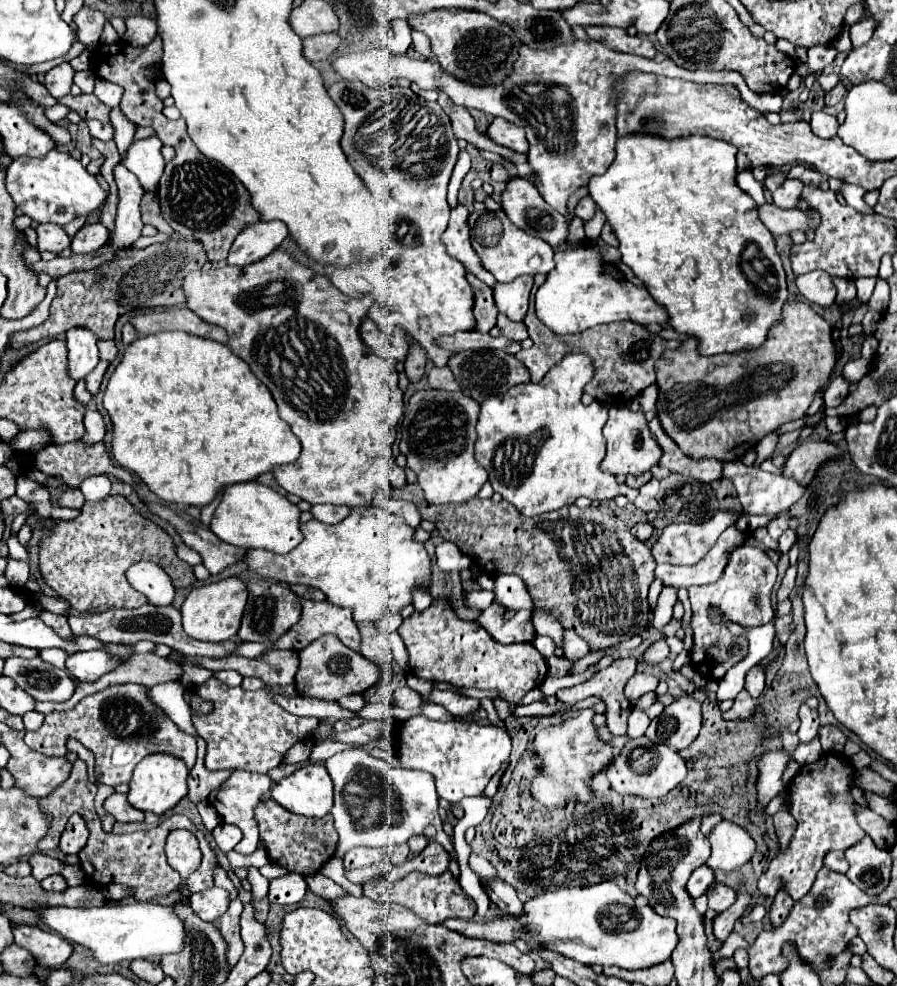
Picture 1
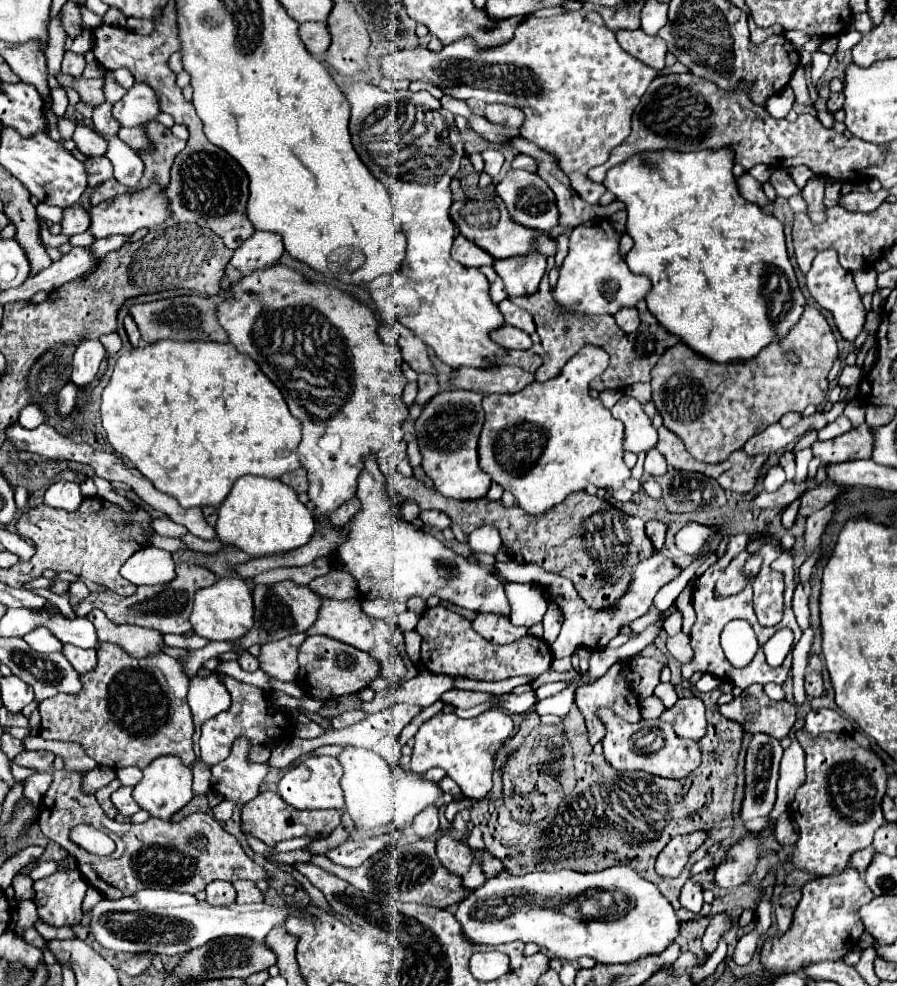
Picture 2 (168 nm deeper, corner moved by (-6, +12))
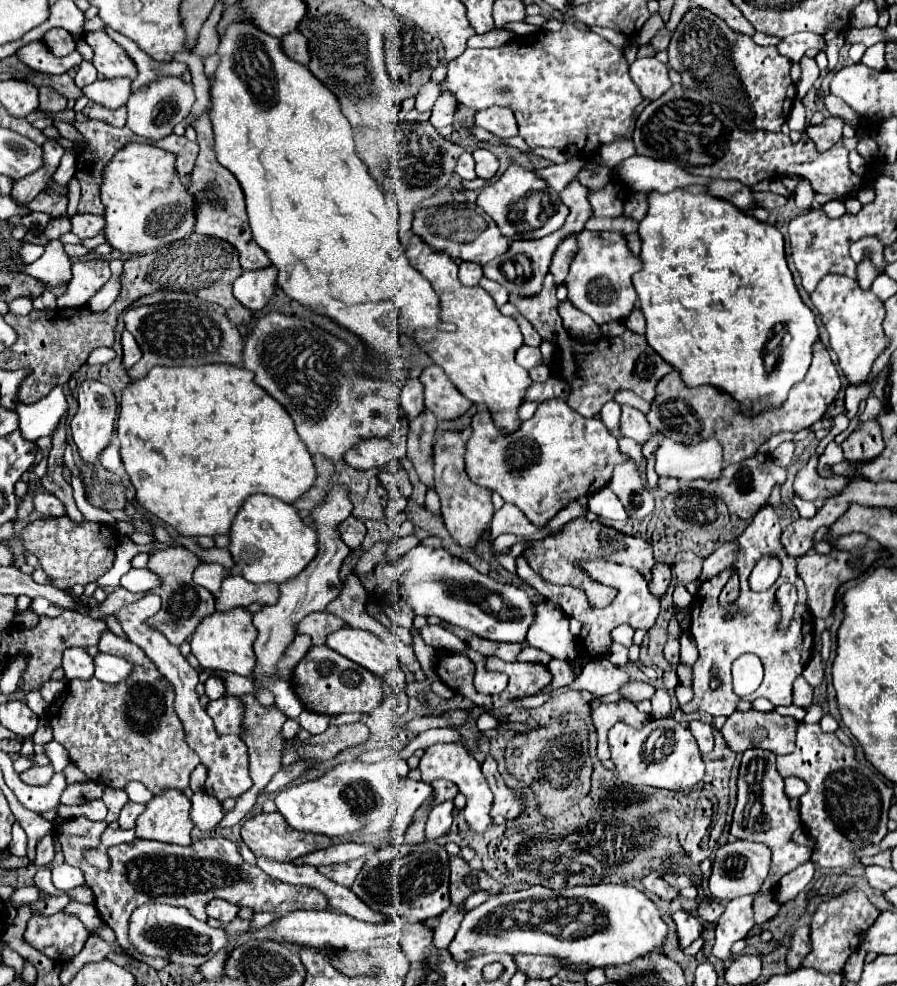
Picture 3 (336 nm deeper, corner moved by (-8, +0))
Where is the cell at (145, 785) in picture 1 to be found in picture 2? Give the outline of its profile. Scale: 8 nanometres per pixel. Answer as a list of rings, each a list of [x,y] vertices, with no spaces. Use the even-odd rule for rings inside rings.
[[[161,756],[143,770],[143,780],[133,788],[133,798],[141,806],[141,810],[149,812],[149,816],[159,820],[171,820],[175,812],[179,812],[193,800],[191,784],[193,784],[191,768],[187,768],[177,756]]]

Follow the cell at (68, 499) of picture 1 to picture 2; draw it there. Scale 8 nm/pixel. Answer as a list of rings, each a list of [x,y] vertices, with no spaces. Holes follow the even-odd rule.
[[[67,480],[53,482],[45,492],[45,504],[47,506],[69,510],[69,512],[77,510],[81,500],[83,500],[81,488],[75,482],[67,482]]]

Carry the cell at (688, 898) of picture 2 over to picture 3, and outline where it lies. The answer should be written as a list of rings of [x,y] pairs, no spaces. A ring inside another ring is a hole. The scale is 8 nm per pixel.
[[[679,908],[679,910],[673,914],[673,920],[675,920],[675,924],[677,924],[677,936],[679,936],[681,948],[687,948],[687,946],[689,946],[693,940],[697,940],[697,938],[701,936],[701,932],[703,932],[701,920],[699,920],[693,912],[689,912],[689,910],[685,910],[685,908]]]

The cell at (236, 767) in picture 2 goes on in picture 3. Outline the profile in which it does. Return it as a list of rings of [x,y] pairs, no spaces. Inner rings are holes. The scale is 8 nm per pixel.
[[[145,594],[139,602],[123,608],[117,614],[117,620],[121,622],[123,632],[127,634],[127,638],[131,642],[135,642],[159,668],[159,672],[173,684],[175,688],[175,710],[177,716],[181,718],[183,726],[185,726],[185,738],[187,744],[197,752],[197,756],[201,758],[201,762],[207,766],[209,774],[207,774],[207,782],[205,782],[205,792],[215,796],[217,800],[227,800],[227,798],[239,798],[243,792],[247,792],[251,788],[251,776],[249,776],[249,748],[241,738],[223,738],[219,734],[215,734],[213,728],[213,720],[209,718],[209,714],[205,712],[205,708],[199,704],[199,694],[195,690],[197,682],[199,682],[199,674],[197,670],[181,656],[179,648],[171,646],[163,634],[159,634],[157,630],[151,630],[145,624],[145,618],[153,616],[161,606],[161,598],[157,594]]]

